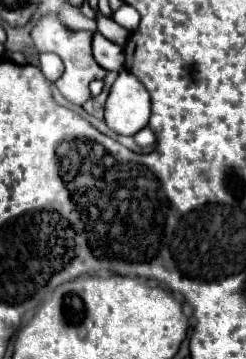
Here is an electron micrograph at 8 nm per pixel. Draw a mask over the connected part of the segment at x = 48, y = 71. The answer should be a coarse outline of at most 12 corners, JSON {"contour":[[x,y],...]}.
{"contour":[[41,54],[43,74],[55,82],[63,72],[63,64],[55,54]]}

